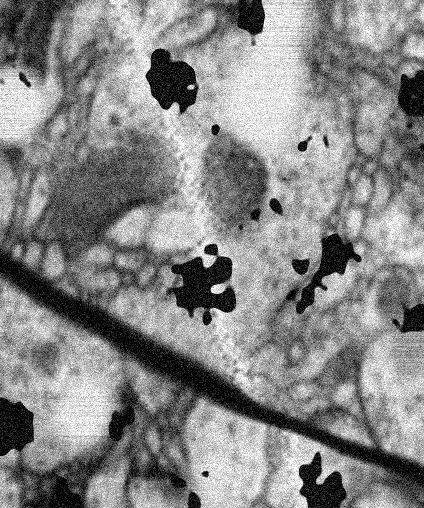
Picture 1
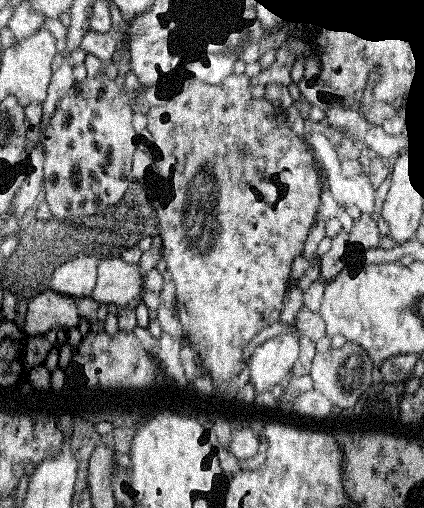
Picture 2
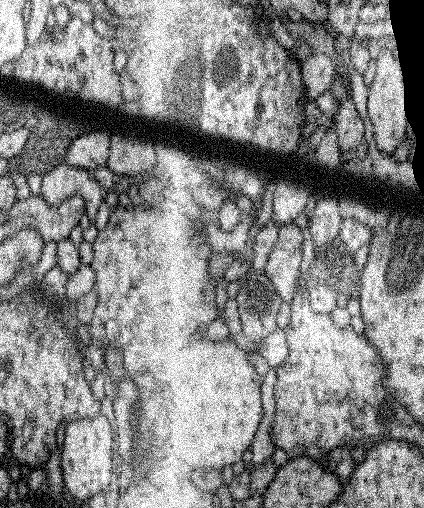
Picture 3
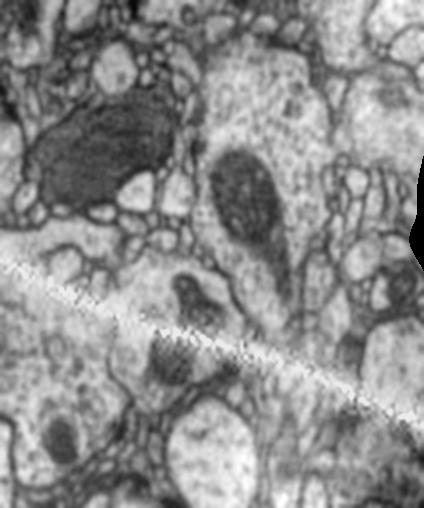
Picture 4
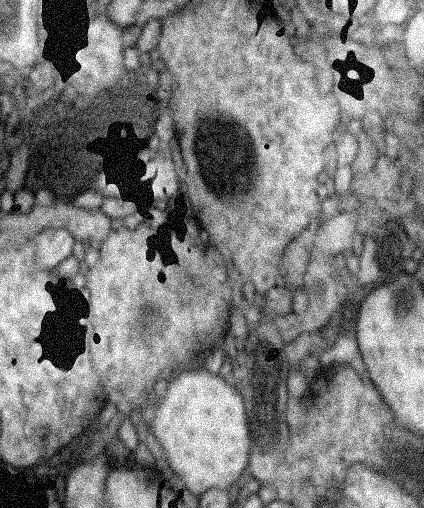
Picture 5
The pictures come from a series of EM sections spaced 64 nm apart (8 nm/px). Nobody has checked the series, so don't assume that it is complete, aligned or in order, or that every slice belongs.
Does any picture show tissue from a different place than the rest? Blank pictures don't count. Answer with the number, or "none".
none

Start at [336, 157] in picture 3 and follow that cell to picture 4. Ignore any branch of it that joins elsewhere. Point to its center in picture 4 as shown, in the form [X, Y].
[358, 181]

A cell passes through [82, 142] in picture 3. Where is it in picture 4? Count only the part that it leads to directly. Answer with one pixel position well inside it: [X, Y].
[137, 194]

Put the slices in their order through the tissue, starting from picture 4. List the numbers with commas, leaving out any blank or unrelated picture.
4, 5, 1, 2, 3

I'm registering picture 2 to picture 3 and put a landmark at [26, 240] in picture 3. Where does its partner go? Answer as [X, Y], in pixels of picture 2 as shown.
[0, 363]

